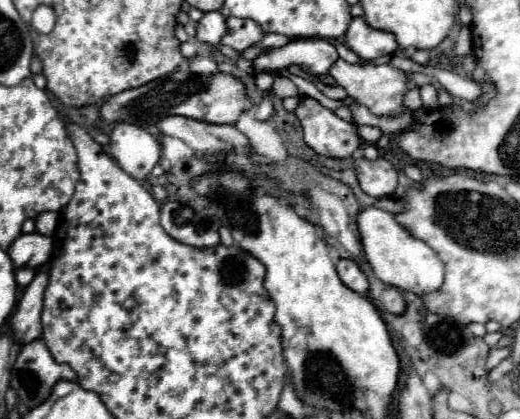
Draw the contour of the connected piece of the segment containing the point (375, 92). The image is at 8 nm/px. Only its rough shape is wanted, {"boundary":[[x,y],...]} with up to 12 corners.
{"boundary":[[338,59],[330,75],[374,115],[404,111],[406,73]]}

